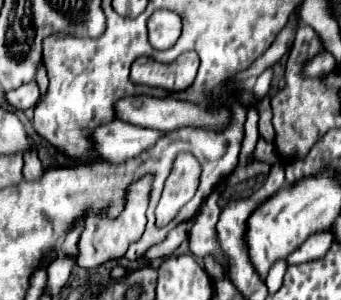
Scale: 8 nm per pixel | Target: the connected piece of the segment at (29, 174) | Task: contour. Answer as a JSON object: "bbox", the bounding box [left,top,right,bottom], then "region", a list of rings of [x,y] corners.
{"bbox":[23,149,44,181],"region":[[[32,149],[32,153],[24,153],[23,176],[26,181],[36,181],[40,179],[44,173],[42,163],[36,155],[36,149]]]}

